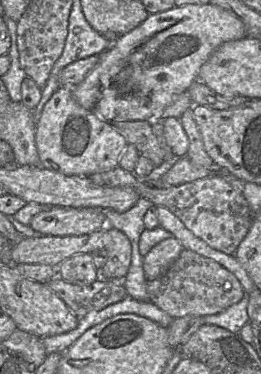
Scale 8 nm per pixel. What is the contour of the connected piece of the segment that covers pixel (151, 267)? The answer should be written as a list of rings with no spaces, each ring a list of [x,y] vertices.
[[[169,237],[156,244],[143,257],[143,271],[146,280],[154,280],[164,274],[184,249],[175,237]]]

